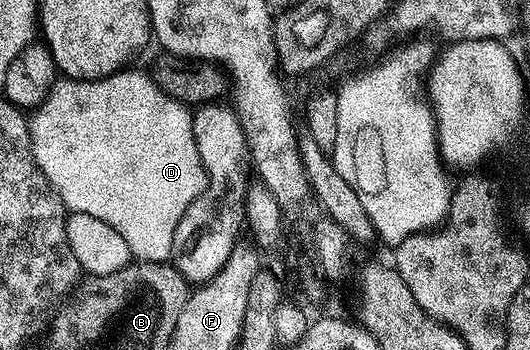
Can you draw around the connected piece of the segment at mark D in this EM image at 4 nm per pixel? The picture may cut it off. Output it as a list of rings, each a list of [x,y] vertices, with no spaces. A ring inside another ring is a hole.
[[[124,68],[118,74],[110,74],[108,78],[98,78],[92,82],[68,77],[56,81],[51,91],[48,92],[47,99],[39,106],[34,107],[32,114],[35,115],[30,115],[31,147],[35,153],[35,163],[41,168],[41,172],[49,180],[52,190],[59,195],[59,199],[63,201],[63,205],[67,207],[68,211],[88,213],[89,216],[95,216],[98,220],[109,224],[114,231],[121,234],[130,253],[138,261],[166,263],[171,257],[173,236],[185,208],[192,202],[196,194],[201,193],[207,187],[207,170],[203,166],[193,136],[192,111],[176,98],[171,98],[165,92],[161,92],[161,88],[157,88],[157,84],[151,79],[150,73],[143,71],[142,74],[139,70],[131,69]]]

